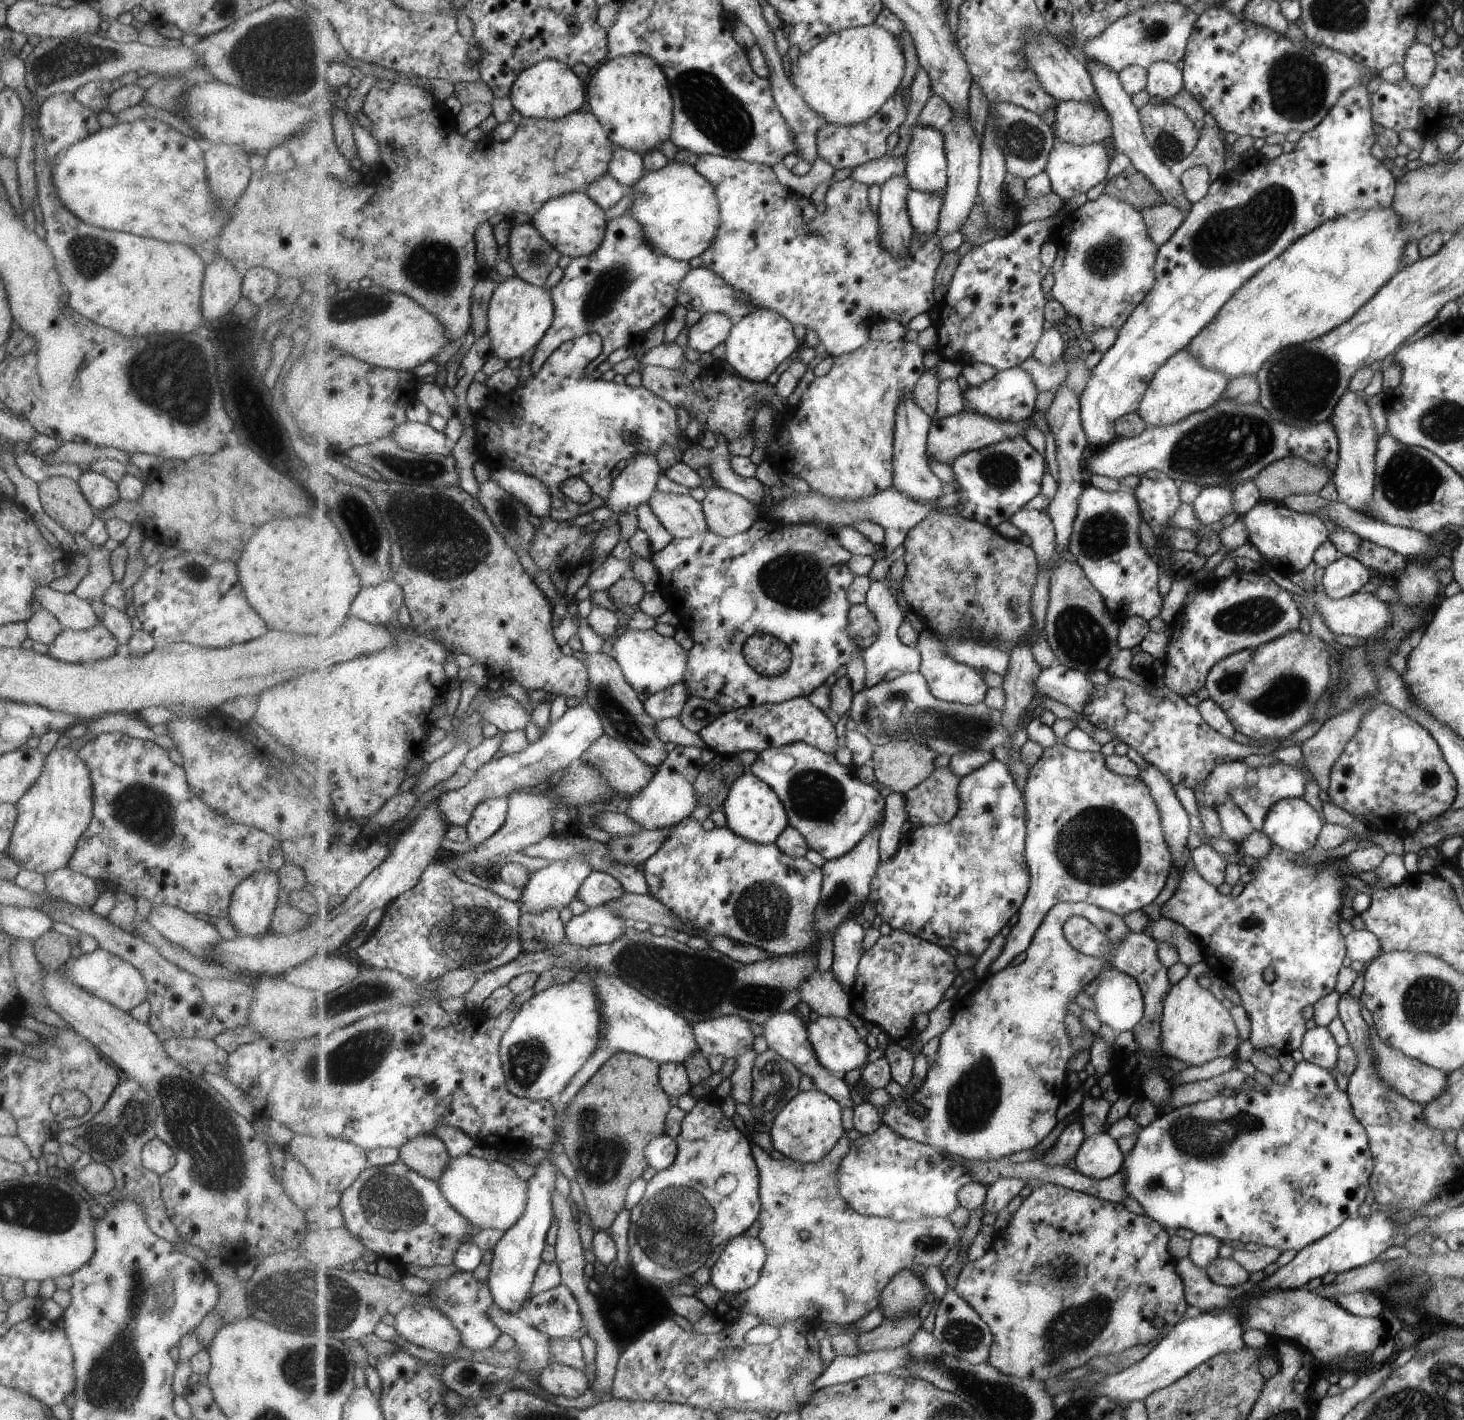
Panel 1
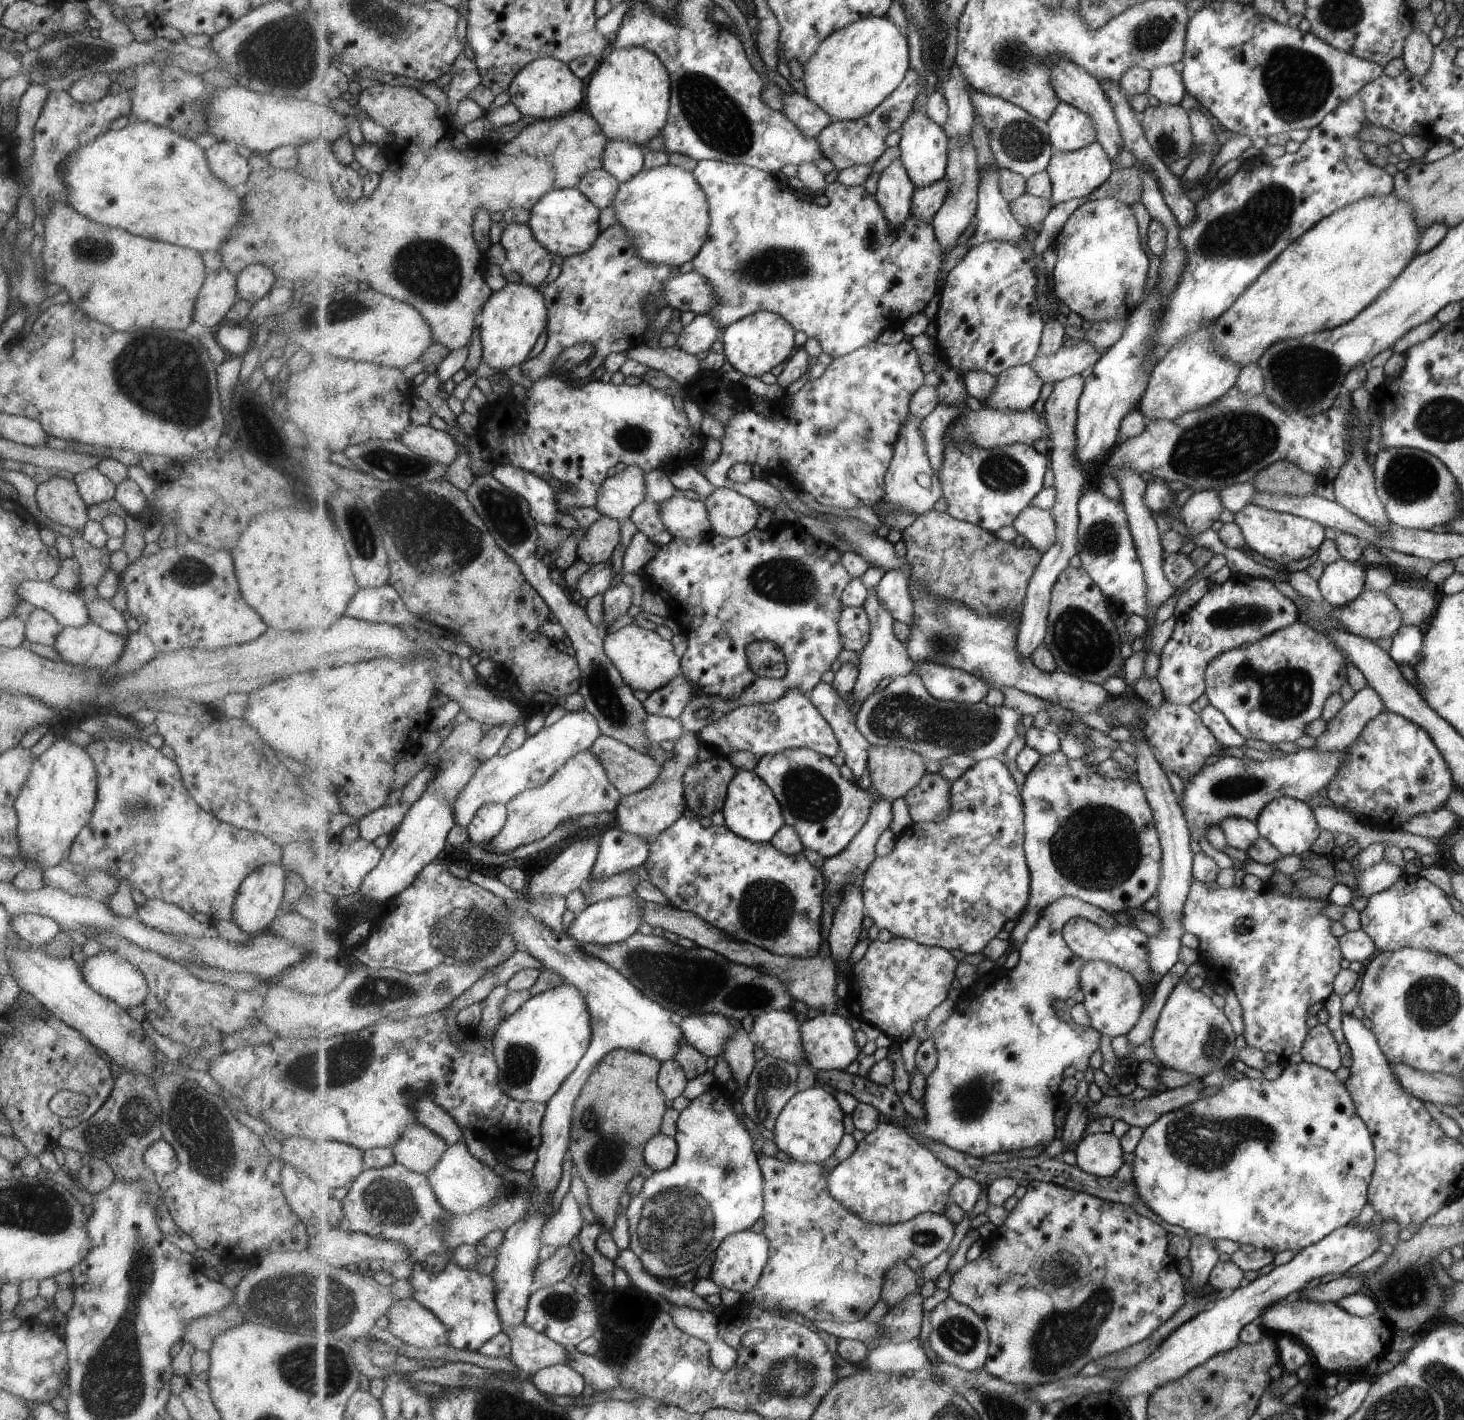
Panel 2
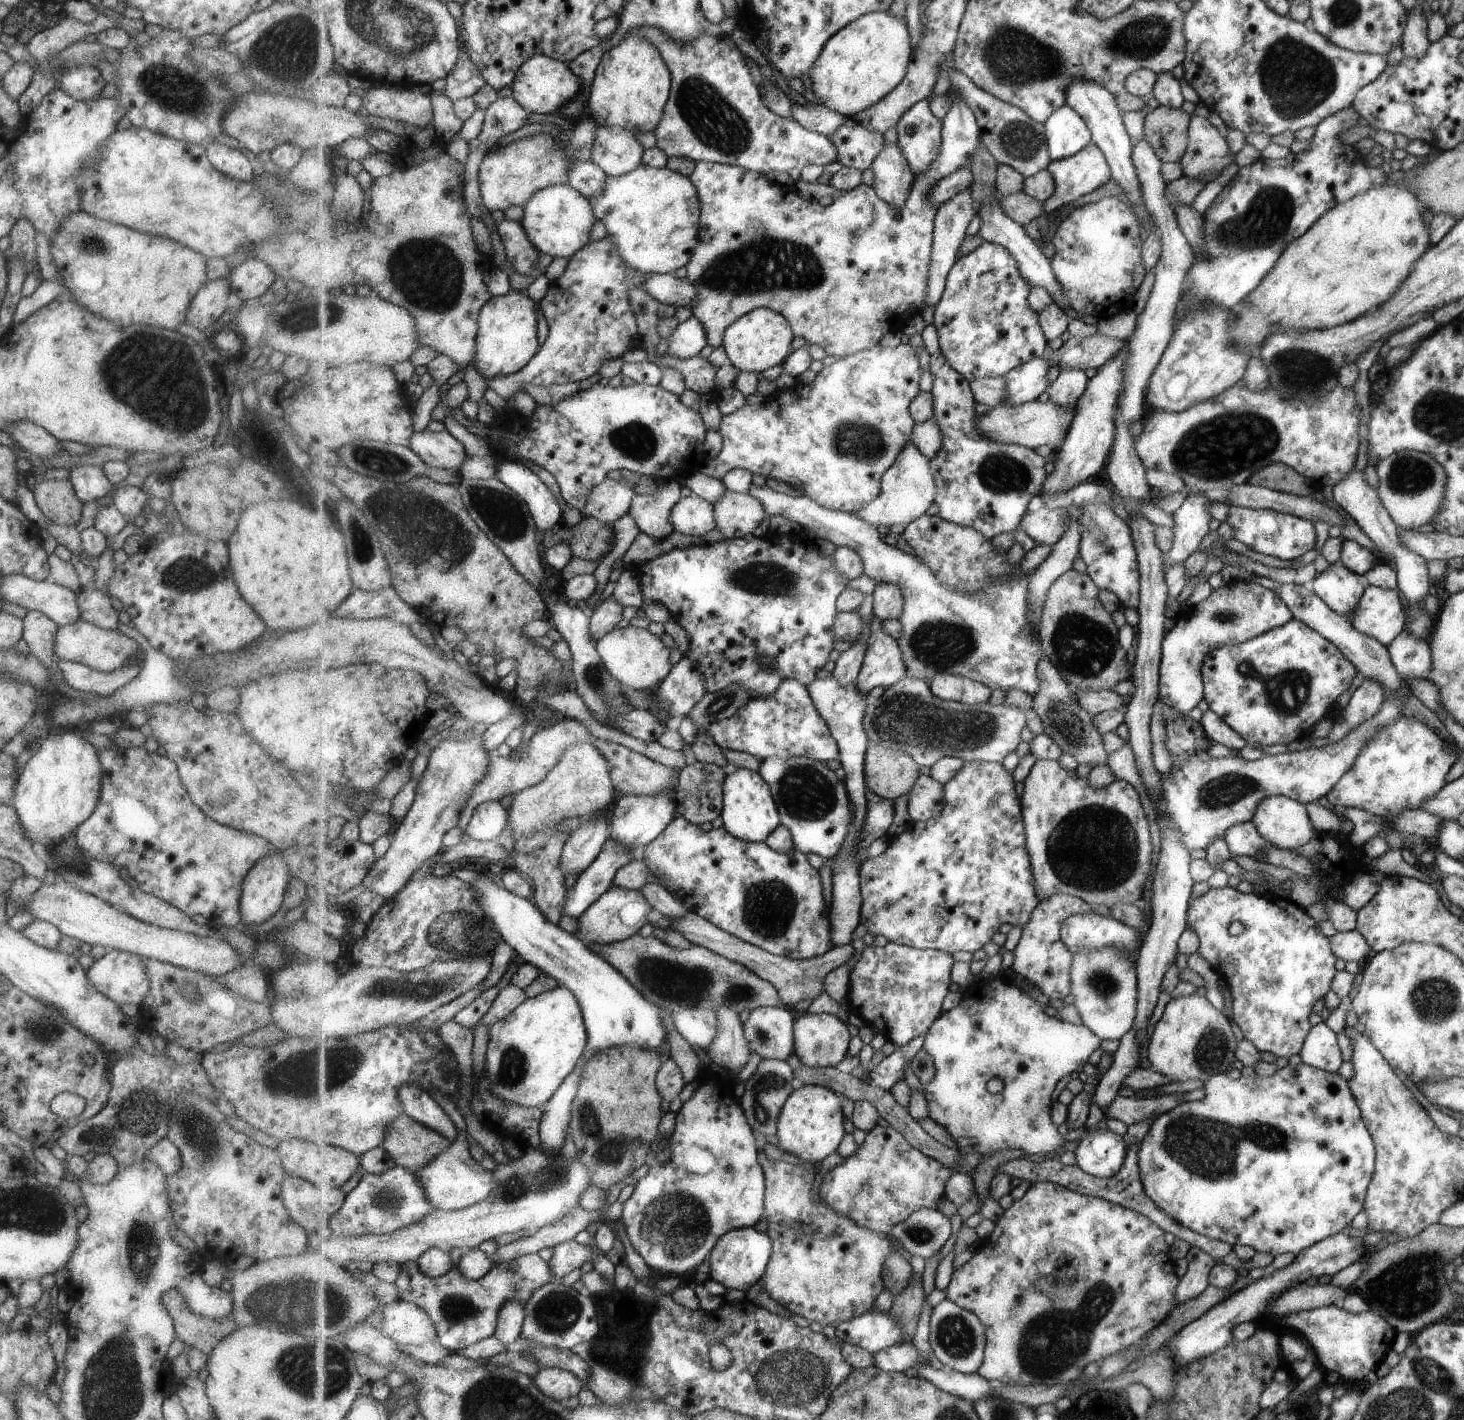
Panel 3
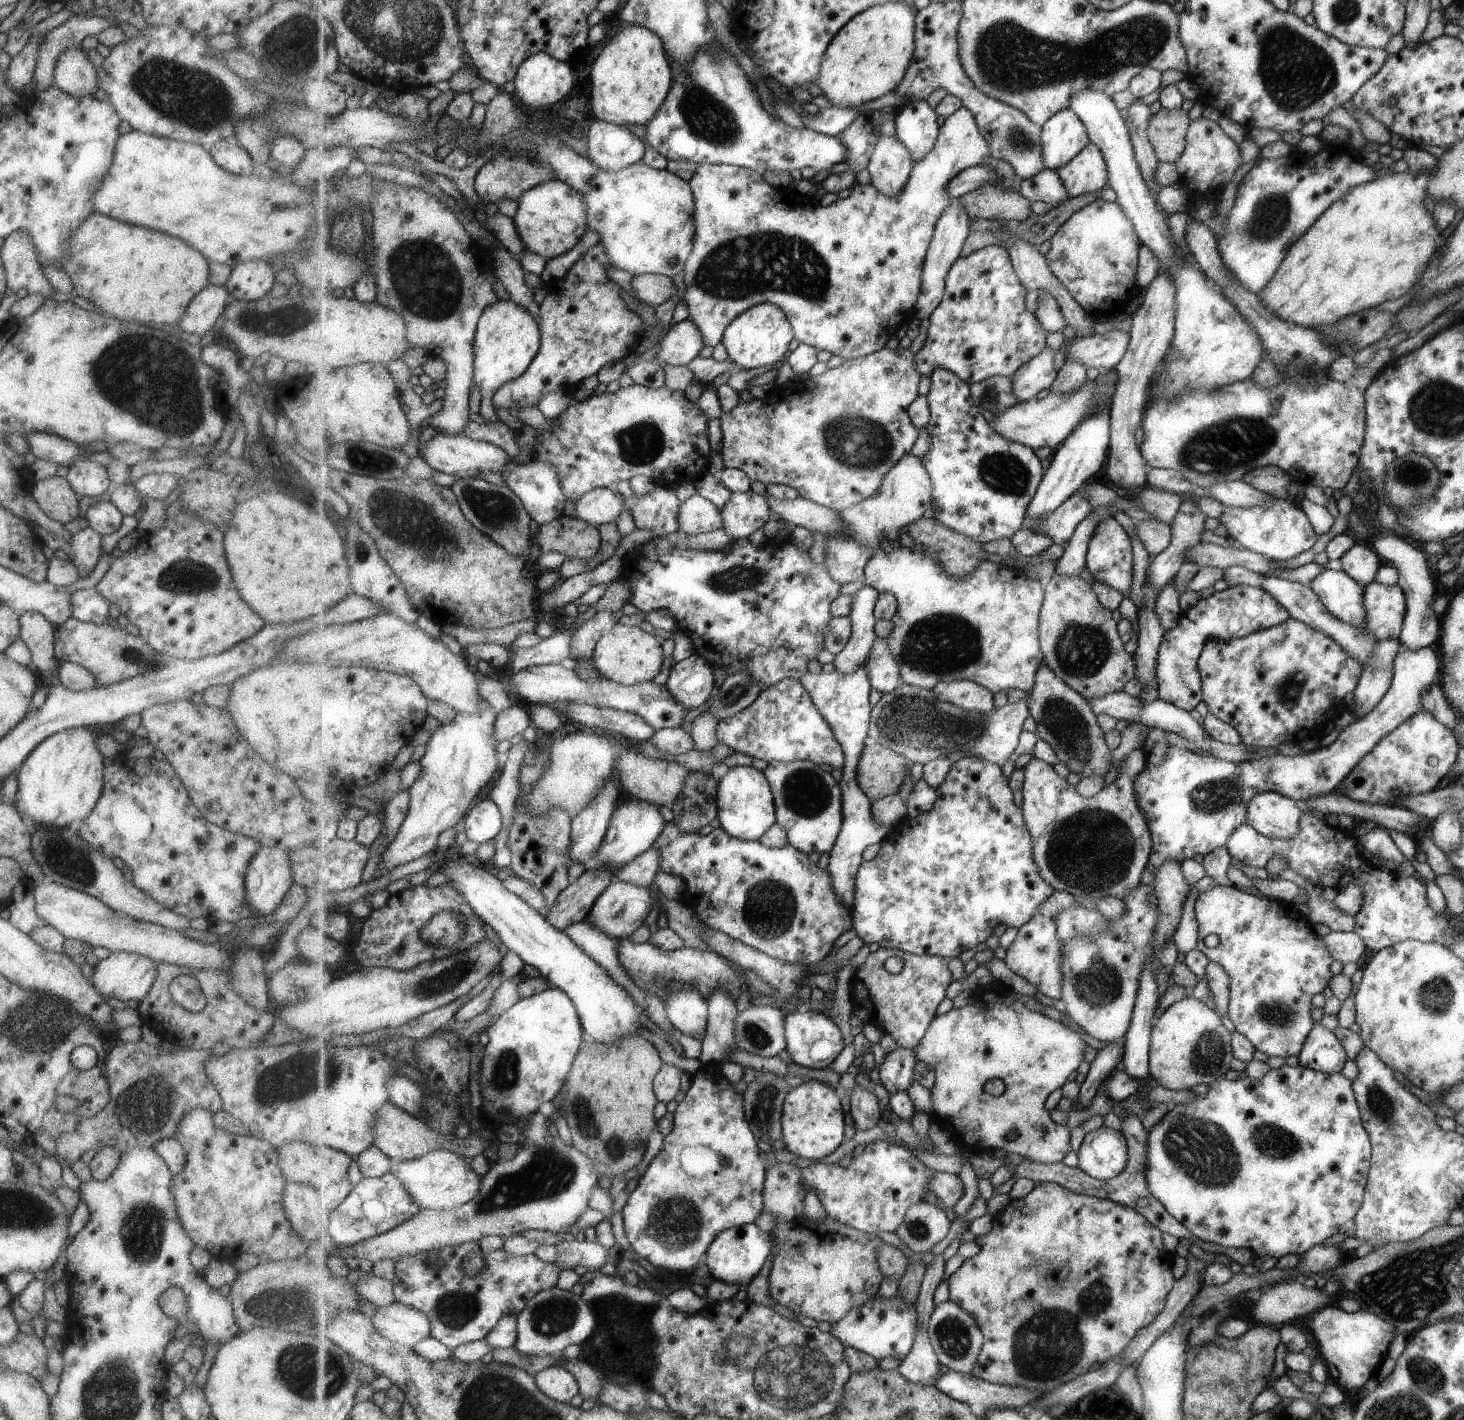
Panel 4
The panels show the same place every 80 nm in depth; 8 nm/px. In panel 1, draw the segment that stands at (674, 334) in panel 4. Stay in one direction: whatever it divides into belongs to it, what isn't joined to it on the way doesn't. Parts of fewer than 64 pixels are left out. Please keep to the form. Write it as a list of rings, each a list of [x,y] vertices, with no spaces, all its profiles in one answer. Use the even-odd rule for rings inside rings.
[[[705,313],[702,319],[690,328],[688,346],[700,353],[711,352],[721,342],[726,342],[735,326],[733,319],[725,313]]]

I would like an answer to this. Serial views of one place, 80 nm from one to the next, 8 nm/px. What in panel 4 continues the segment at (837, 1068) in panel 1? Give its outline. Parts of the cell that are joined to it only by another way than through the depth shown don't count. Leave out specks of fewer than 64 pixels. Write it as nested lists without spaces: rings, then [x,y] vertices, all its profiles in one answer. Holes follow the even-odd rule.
[[[788,1009],[785,1020],[785,1034],[788,1040],[786,1050],[793,1063],[814,1069],[827,1069],[845,1050],[843,1032],[841,1032],[837,1022],[833,1022],[833,1018],[827,1013],[811,1010],[803,1013]]]

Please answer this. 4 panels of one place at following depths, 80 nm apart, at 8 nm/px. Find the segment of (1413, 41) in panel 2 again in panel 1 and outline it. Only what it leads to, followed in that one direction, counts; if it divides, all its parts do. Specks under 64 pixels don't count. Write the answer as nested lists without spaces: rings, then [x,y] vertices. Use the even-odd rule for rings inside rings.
[[[1412,44],[1407,50],[1402,68],[1404,78],[1412,85],[1424,87],[1433,76],[1436,67],[1434,53],[1427,45]]]

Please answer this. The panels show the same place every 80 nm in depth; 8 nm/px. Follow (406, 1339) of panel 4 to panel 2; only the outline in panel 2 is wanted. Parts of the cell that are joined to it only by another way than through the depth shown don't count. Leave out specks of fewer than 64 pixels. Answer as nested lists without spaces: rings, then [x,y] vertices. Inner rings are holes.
[[[401,1299],[388,1313],[389,1331],[404,1343],[419,1348],[450,1344],[445,1323],[417,1299]]]

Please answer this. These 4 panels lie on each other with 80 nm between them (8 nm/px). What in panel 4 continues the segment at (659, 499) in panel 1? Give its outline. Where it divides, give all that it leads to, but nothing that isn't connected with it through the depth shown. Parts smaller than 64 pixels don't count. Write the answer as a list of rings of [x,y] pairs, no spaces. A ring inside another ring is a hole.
[[[699,493],[682,502],[678,521],[680,530],[688,535],[698,535],[724,528],[721,509]]]

